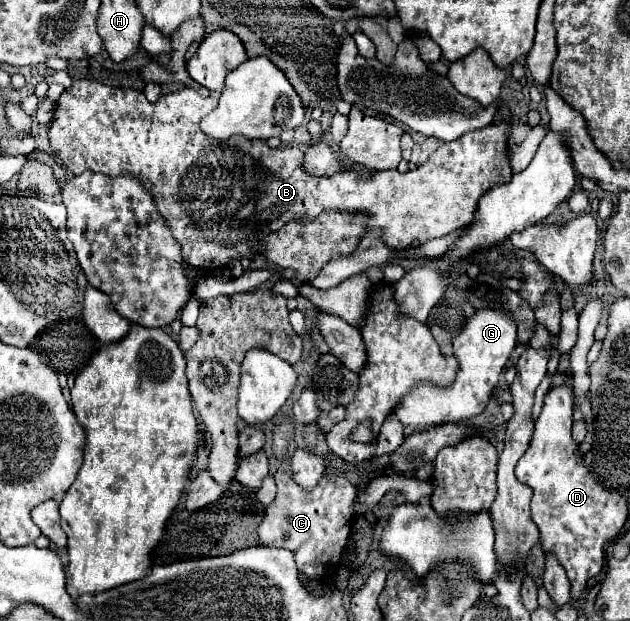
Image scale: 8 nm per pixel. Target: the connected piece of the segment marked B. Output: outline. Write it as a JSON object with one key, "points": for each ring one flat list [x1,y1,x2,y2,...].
{"points":[[77,79,73,81,71,87,67,87,59,101,55,103,55,115,53,115,53,123,51,123,51,129,49,129,49,143,51,143,51,149,59,155,59,159,67,165,67,169,73,173,73,175,81,175,83,171,93,171,93,173,103,173,103,175,121,175,121,173,131,173,135,177,139,177,147,187,149,191,153,193,155,197,155,203,157,203,157,209,161,211,161,215,169,221,169,227,173,231,173,235,177,237,177,241,183,245,183,259,195,267,203,267,203,269,209,269,209,271,215,271,217,267,225,267,229,259,239,259,239,257,253,257,259,249,259,243,261,239,283,227,285,223,289,221,295,221,295,219,315,219,321,211,325,209,341,209,341,211,367,211,369,213,369,225,367,229,383,229,383,241,395,249,407,249,415,243,425,243,429,239,435,239,435,237,443,237,455,229,461,229,461,227,467,227,471,221,473,221,473,213,477,211,477,201,489,191,493,189,495,185,501,185,501,183,509,183,513,173,511,173,511,167,509,167,509,161,507,161,507,149,509,149,509,123,507,121,501,121,497,125,487,125,479,131,469,131,465,135,461,135,459,139,451,141,451,143,443,143,423,165,419,165,415,171,407,171,407,173,399,173,397,169,395,171,375,171,371,175,363,175,355,169,347,169,347,171,341,171,337,175,331,175,331,177,315,177,315,175,309,175,305,169,303,169,303,151,297,149,297,147,283,147,283,149,271,149,267,147,265,141,261,139,247,139,243,135,233,135,225,141,219,141,219,139,213,139,209,135,205,135,199,127,201,119,217,107,217,99,215,97,201,97,197,91,193,89,181,89,181,91,175,91,175,93,169,93,169,95,163,95,157,99,157,103,151,103,147,101,147,97,141,93,141,91,135,91,135,89,119,89,119,87,109,87,109,85,103,85,99,81,93,81,93,79]]}

